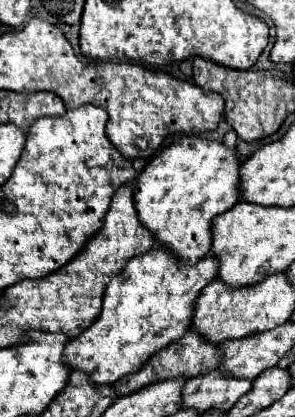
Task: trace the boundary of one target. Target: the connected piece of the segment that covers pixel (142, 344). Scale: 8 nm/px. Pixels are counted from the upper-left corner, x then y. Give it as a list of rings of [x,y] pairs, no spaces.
[[[163,247],[135,257],[127,267],[109,281],[103,295],[103,311],[97,321],[79,337],[69,341],[63,361],[71,369],[85,371],[91,385],[113,385],[121,377],[135,373],[165,345],[175,343],[189,331],[195,299],[201,289],[217,277],[219,261],[211,255],[197,265],[183,265]]]

